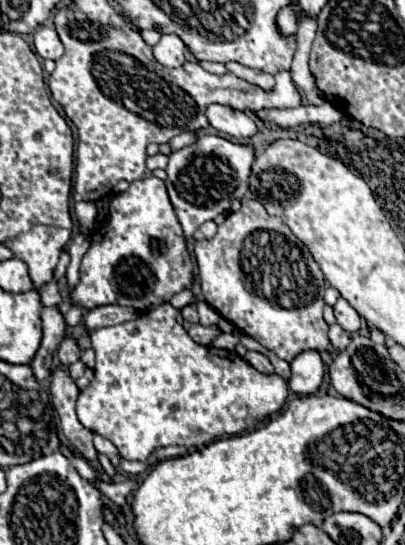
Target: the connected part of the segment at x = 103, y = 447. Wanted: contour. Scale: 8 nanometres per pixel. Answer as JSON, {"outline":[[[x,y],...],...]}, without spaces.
{"outline":[[[95,433],[95,435],[93,435],[93,445],[95,445],[95,449],[97,449],[99,453],[105,453],[115,467],[119,467],[119,451],[117,451],[117,447],[115,447],[109,439],[105,439],[105,437],[101,437],[99,433]]]}

